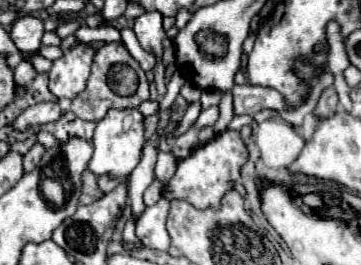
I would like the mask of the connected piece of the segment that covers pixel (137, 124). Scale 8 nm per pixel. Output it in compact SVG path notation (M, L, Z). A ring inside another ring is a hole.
M113 108L105 114L105 118L97 122L91 142L95 150L89 162L89 170L93 174L109 172L113 176L127 178L141 158L141 148L145 144L145 116L137 108L125 108L125 110Z

